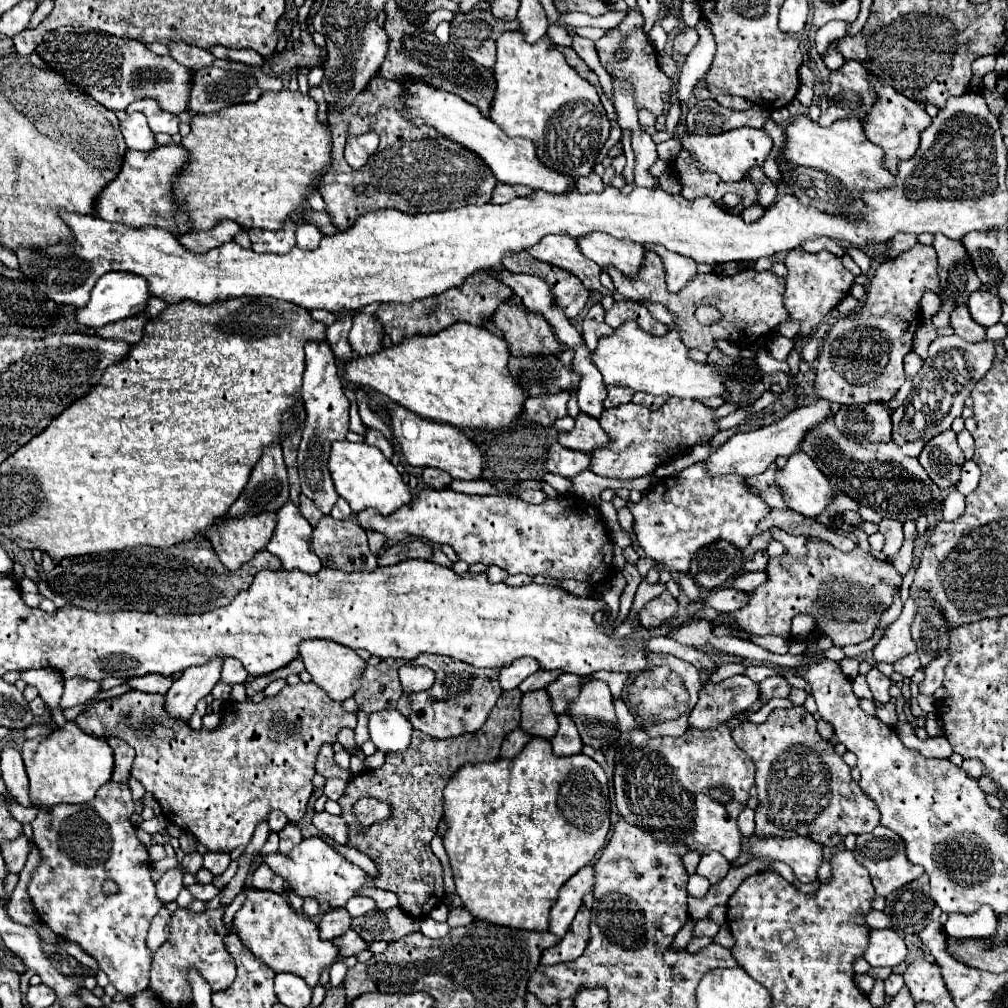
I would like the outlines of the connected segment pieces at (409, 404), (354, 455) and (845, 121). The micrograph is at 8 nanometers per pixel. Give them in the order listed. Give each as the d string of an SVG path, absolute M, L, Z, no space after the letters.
M457 322L437 334L409 336L403 338L399 344L393 344L391 348L383 348L381 352L351 358L351 362L345 362L343 376L347 382L369 386L389 396L393 402L399 402L401 406L405 406L421 418L447 422L457 428L481 428L491 432L515 422L521 416L523 402L527 400L521 386L515 386L519 382L513 380L513 376L507 370L509 356L509 348L503 338L495 336L487 328Z
M349 440L333 442L327 468L331 472L335 492L347 500L347 504L355 514L357 508L377 508L383 516L387 516L397 508L409 504L413 498L409 486L403 482L397 468L381 454L381 450L365 442L349 442Z
M799 114L785 130L785 146L777 164L783 182L793 196L797 196L803 204L817 206L829 214L859 214L863 212L863 190L883 190L893 184L893 176L883 168L883 150L867 140L859 118L841 118L829 128L821 128L807 114Z

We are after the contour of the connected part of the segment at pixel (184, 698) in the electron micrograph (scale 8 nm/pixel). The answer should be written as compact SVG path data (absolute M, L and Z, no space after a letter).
M215 658L215 662L207 662L203 666L191 666L191 670L185 670L181 678L177 678L171 690L165 694L167 712L173 718L181 716L187 722L195 712L195 704L199 702L199 698L205 698L219 682L221 664L223 658Z

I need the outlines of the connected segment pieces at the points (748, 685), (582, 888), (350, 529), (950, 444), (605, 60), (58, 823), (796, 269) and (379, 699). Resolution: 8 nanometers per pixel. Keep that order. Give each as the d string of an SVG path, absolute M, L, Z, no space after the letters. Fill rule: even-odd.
M731 676L719 684L705 684L699 692L699 702L693 708L691 716L689 716L689 726L695 726L699 730L707 730L707 728L715 728L721 722L733 718L737 712L745 712L751 708L751 704L759 698L759 684L753 682L747 676Z
M585 866L581 868L567 884L561 886L559 890L559 900L551 910L551 928L549 932L553 932L555 936L563 936L567 932L567 928L571 926L581 900L587 892L593 892L595 886L595 872L593 866Z
M323 516L313 528L311 546L315 554L319 556L321 564L327 568L339 568L345 572L353 572L353 570L375 570L377 566L377 558L371 554L367 546L365 530L353 520L335 520L331 516Z
M947 430L947 432L931 438L925 444L923 452L919 454L919 462L937 486L941 486L941 488L957 486L965 456L963 456L961 448L957 446L955 432Z
M631 10L627 22L623 22L617 30L609 30L605 36L601 36L597 42L595 42L595 48L597 48L597 56L603 64L603 68L613 76L613 78L627 78L627 82L631 82L631 86L635 86L635 104L645 110L649 110L653 116L659 116L663 114L665 110L665 102L661 100L661 94L663 92L673 92L675 84L669 76L665 76L657 64L657 50L653 48L653 44L649 42L649 38L643 34L641 30L643 26L643 18ZM623 34L629 34L627 38L627 48L629 48L629 58L627 60L617 60L615 58L615 50L617 46L621 46L621 36Z
M107 782L103 788L97 790L97 796L87 802L87 804L59 804L59 806L39 806L39 814L37 818L31 822L33 826L33 844L39 848L41 852L41 862L39 866L35 868L35 872L31 874L31 880L29 880L29 886L27 886L27 894L35 906L35 912L39 916L39 920L49 926L57 936L69 940L69 942L75 942L83 948L83 952L87 952L91 958L97 960L99 968L107 974L109 978L109 984L113 984L117 988L117 992L121 992L123 996L133 996L141 990L145 990L149 986L149 970L151 970L151 960L153 960L153 954L147 950L147 944L145 944L145 938L147 938L147 930L149 930L149 924L153 920L153 916L159 912L159 908L163 906L159 900L157 900L157 894L155 894L155 884L151 882L151 876L149 876L149 854L147 854L147 848L145 844L137 838L135 834L135 828L133 824L129 822L131 814L135 812L133 808L133 800L131 800L131 792L129 792L129 786L127 784L119 784L119 782ZM105 880L113 880L117 886L119 886L119 892L113 894L113 896L105 896L101 892L101 884Z
M795 248L787 254L785 266L787 266L787 274L785 274L783 306L787 308L789 320L801 324L795 340L803 340L819 326L819 322L827 316L827 312L831 312L847 296L855 276L847 268L843 268L837 256L833 256L827 250L809 254L803 248Z
M381 660L377 666L367 666L361 676L361 688L355 694L357 706L365 712L379 712L379 710L393 710L397 700L403 694L403 686L399 682L397 670L407 664L403 660Z

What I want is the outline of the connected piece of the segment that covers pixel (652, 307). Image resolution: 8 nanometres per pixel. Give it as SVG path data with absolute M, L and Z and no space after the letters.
M641 302L641 304L645 304L647 306L647 310L649 310L649 314L655 318L655 320L659 320L659 322L663 322L663 324L675 324L675 316L667 310L667 308L663 308L661 304L655 304L655 302Z

